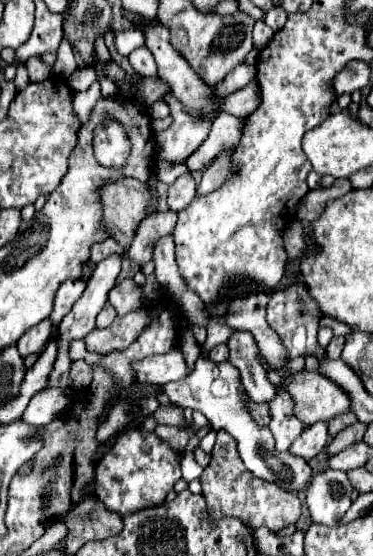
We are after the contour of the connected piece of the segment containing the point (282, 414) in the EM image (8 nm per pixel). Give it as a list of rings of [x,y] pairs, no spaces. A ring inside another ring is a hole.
[[[278,387],[276,397],[270,401],[270,411],[272,411],[272,421],[270,421],[270,431],[276,439],[276,449],[278,451],[288,451],[292,441],[302,433],[304,423],[296,417],[292,409],[292,397]]]

